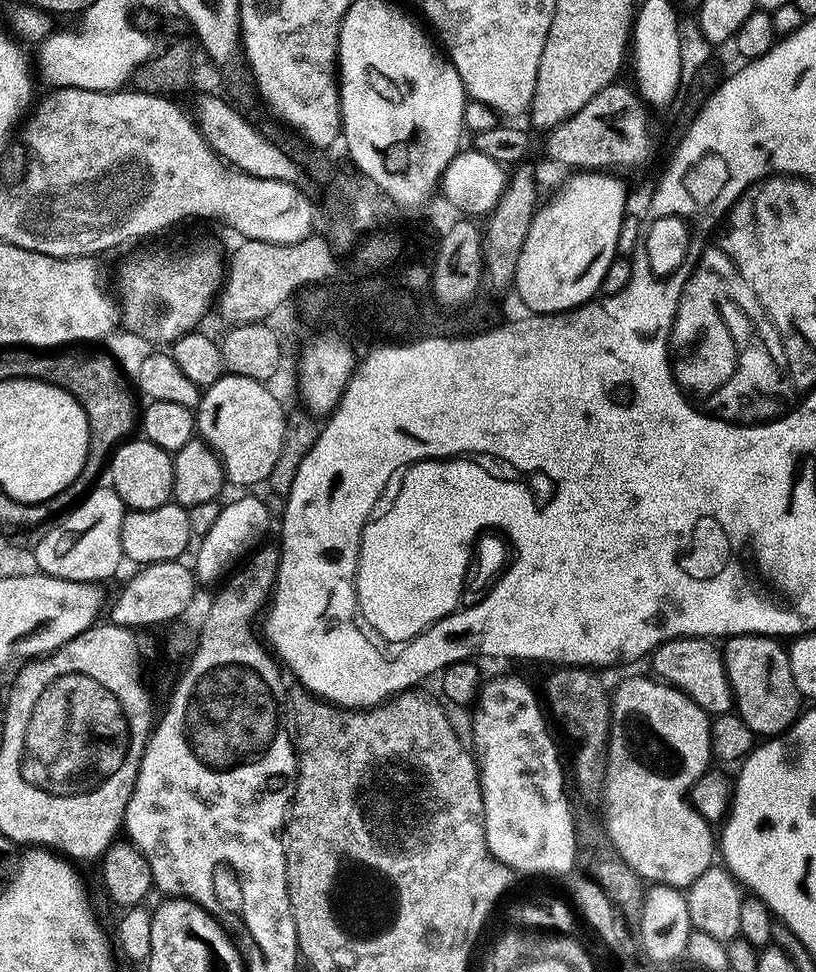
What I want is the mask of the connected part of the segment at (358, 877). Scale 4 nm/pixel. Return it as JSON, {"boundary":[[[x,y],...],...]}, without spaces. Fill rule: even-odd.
{"boundary":[[[357,864],[340,868],[340,872],[336,872],[336,880],[332,880],[332,892],[328,892],[328,904],[332,904],[332,920],[336,920],[336,928],[344,932],[347,940],[354,942],[381,940],[396,929],[396,924],[400,924],[400,888],[390,883],[384,870]],[[380,885],[386,886],[386,890],[376,890]]]}

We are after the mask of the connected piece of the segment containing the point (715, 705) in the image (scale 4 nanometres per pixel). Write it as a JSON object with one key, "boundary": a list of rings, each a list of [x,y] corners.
{"boundary":[[[690,638],[667,642],[656,650],[652,663],[655,675],[665,683],[679,689],[711,716],[727,715],[730,699],[734,698],[732,683],[726,670],[724,653],[709,639]]]}

